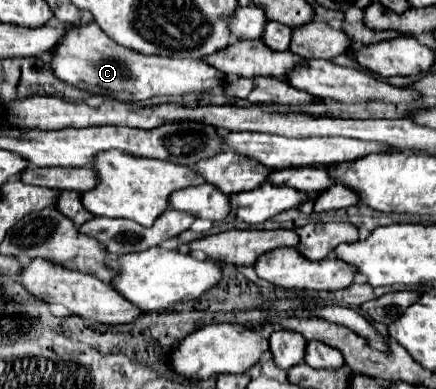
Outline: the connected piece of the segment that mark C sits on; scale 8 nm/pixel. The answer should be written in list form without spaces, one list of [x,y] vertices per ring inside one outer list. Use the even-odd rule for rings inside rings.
[[[95,22],[83,26],[67,26],[61,44],[51,52],[49,68],[53,74],[91,94],[109,96],[125,102],[147,100],[153,96],[185,96],[201,94],[209,88],[221,88],[223,74],[203,60],[179,60],[167,56],[147,56],[115,44]]]

